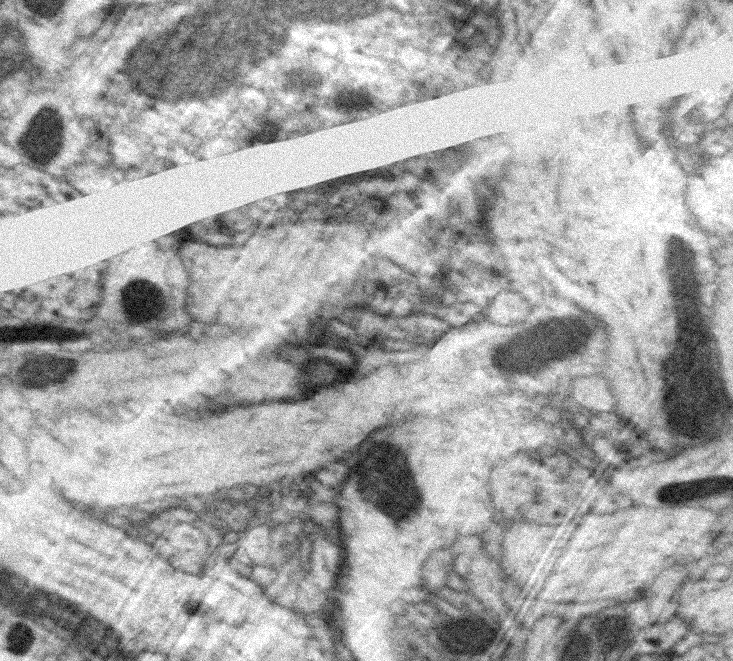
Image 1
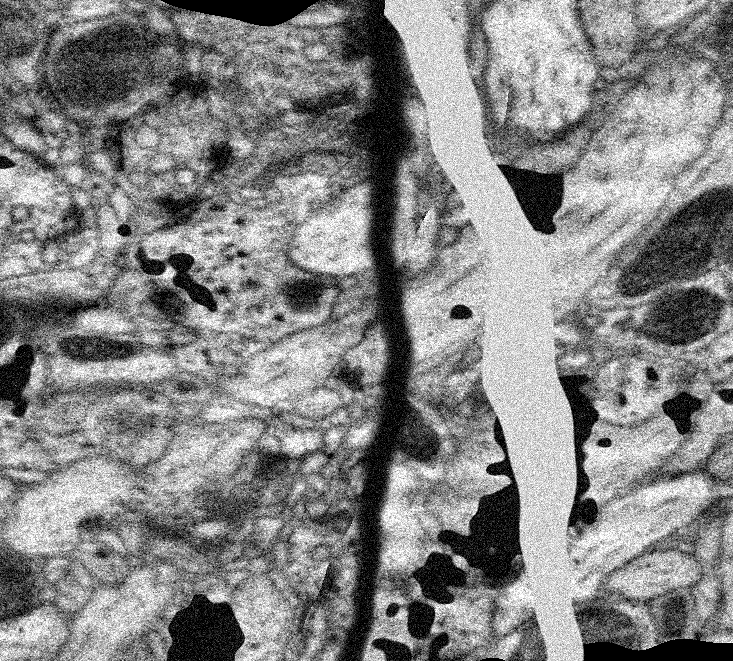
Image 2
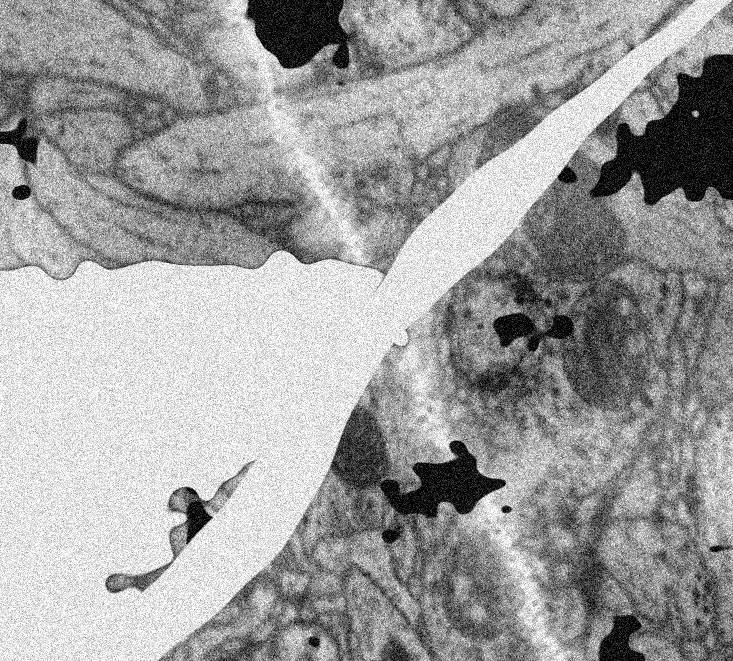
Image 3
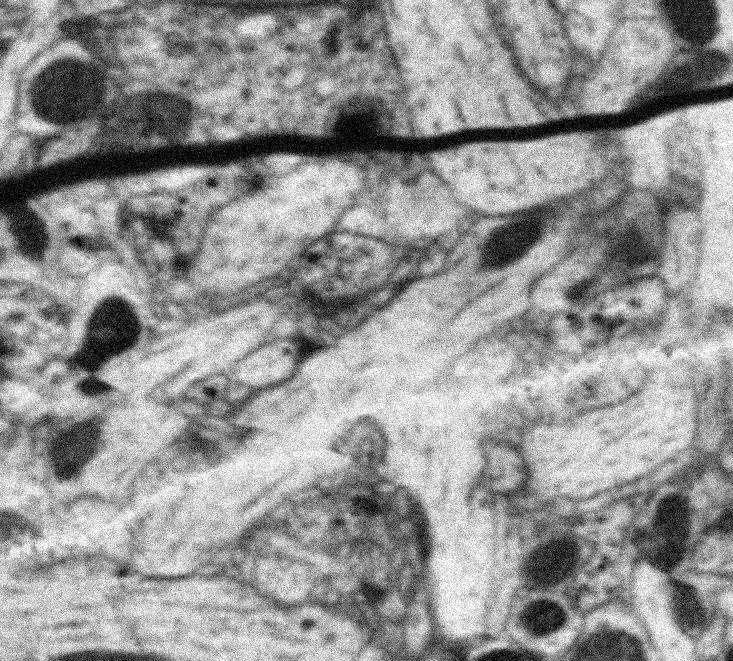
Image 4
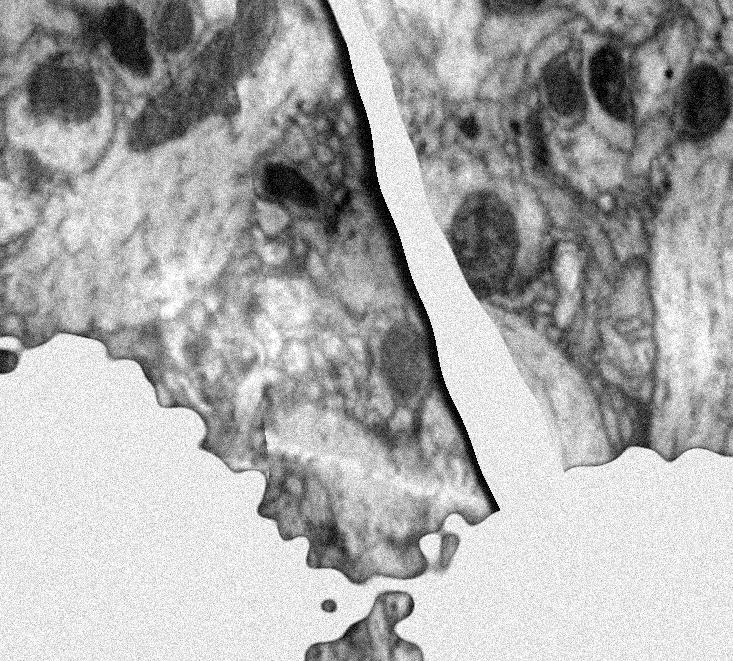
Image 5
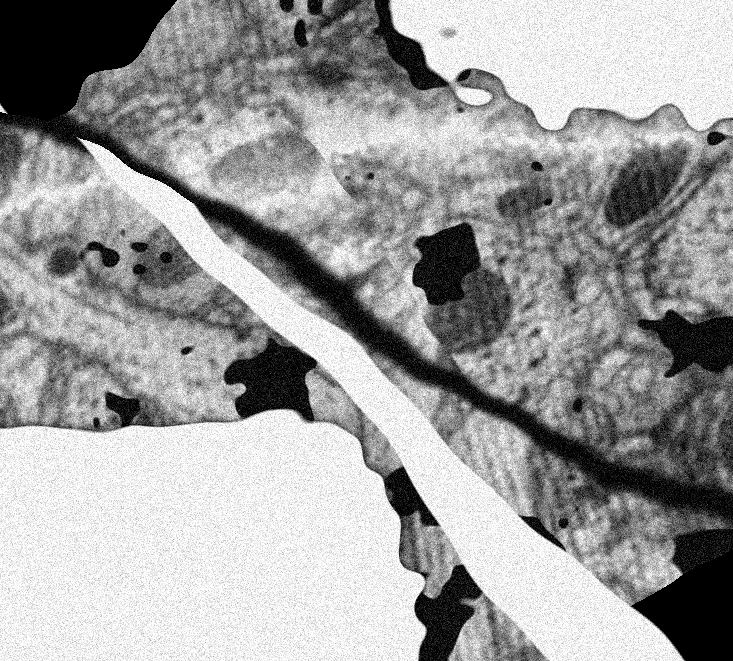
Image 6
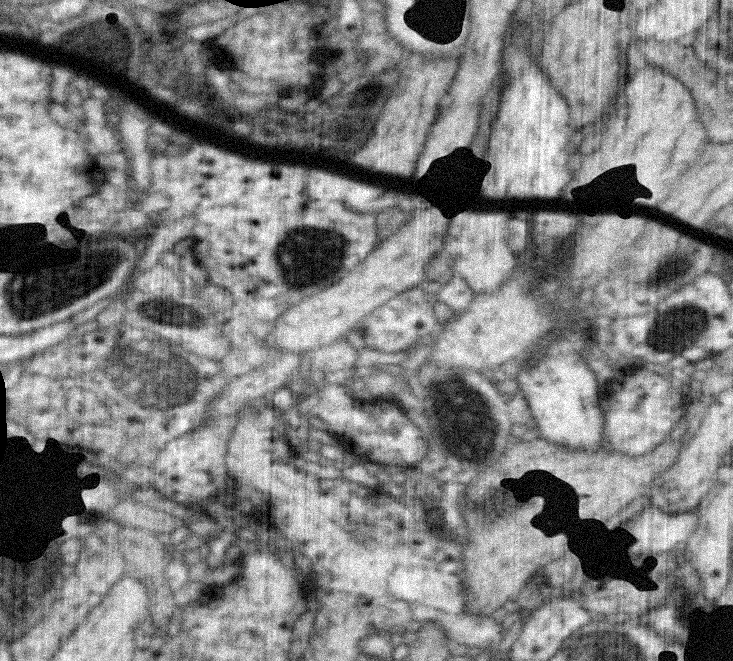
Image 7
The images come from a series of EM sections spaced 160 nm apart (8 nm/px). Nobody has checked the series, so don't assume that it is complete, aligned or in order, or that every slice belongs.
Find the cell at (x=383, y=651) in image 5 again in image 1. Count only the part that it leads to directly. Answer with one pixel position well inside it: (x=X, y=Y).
(x=90, y=179)

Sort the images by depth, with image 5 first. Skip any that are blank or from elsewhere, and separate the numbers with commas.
5, 1, 4, 2, 7, 6, 3

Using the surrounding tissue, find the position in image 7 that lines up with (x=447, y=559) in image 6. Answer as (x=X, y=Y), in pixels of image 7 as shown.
(x=404, y=136)

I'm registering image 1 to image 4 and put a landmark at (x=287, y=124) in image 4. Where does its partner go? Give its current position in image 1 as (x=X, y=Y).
(x=369, y=82)

